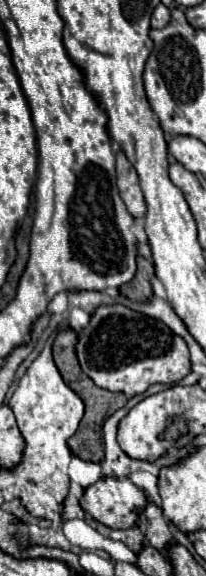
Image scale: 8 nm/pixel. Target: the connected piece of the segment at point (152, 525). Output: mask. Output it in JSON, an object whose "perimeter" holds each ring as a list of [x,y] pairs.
{"perimeter":[[[151,499],[147,503],[147,507],[143,509],[143,513],[139,515],[139,527],[143,529],[147,541],[161,553],[163,553],[163,547],[173,541],[173,535],[169,531],[169,525],[167,525],[161,509]]]}

